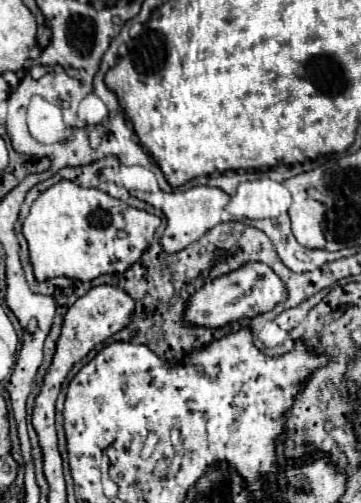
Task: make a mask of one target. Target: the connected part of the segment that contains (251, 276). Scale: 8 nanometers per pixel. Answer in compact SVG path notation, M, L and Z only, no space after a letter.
M248 263L198 289L190 299L186 319L192 325L222 327L228 321L238 321L242 317L254 317L258 313L264 313L284 299L286 299L286 289L278 279L278 275L264 263Z

